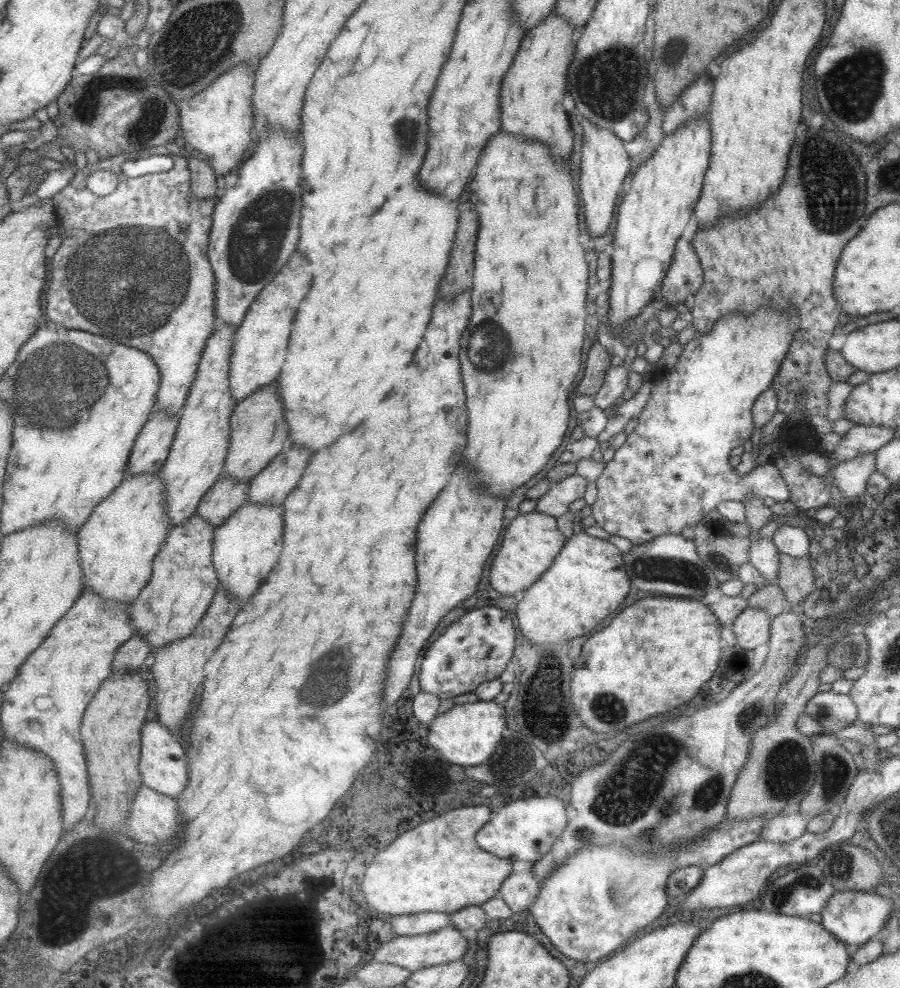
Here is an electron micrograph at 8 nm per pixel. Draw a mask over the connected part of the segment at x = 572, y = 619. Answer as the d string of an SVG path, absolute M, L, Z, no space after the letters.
M577 531L568 539L554 566L518 599L518 624L525 640L537 645L569 642L591 632L632 589L622 553L605 539Z

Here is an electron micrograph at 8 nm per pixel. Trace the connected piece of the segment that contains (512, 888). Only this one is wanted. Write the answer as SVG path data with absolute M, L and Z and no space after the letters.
M532 867L523 872L512 874L502 886L499 895L505 903L517 912L530 911L531 906L537 901L542 886L534 875Z

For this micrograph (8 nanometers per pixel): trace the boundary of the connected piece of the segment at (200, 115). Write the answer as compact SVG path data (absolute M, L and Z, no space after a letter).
M247 63L236 66L213 86L177 104L180 126L188 146L207 155L218 175L227 176L231 168L249 153L247 146L255 128L255 76L256 72Z

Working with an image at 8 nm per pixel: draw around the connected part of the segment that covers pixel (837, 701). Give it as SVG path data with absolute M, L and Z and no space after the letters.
M817 691L804 706L804 713L809 714L822 728L822 734L832 734L845 729L856 720L856 706L851 697L828 691Z

